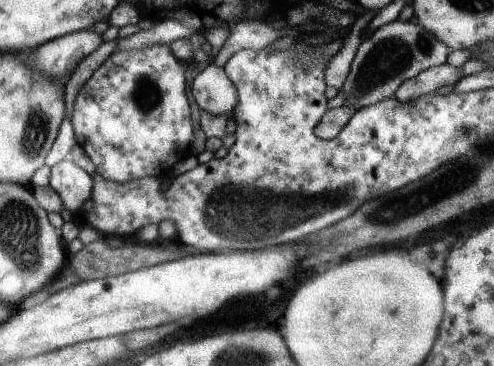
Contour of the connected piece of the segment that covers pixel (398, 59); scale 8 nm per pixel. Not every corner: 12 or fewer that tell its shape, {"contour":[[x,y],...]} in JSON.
{"contour":[[398,19],[364,35],[338,91],[377,104],[450,50]]}

